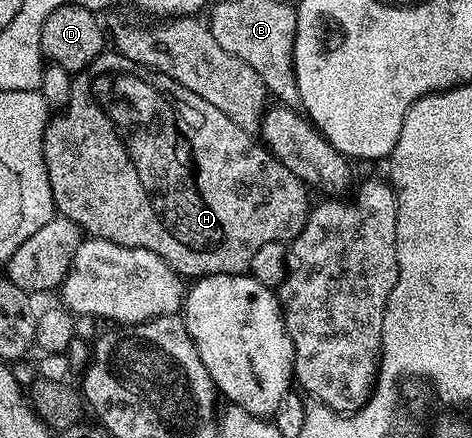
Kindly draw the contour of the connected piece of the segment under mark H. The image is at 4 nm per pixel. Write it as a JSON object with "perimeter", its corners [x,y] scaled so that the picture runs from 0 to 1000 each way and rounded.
{"perimeter":[[[222,119],[208,126],[180,160],[167,162],[167,167],[155,176],[144,235],[125,256],[112,258],[108,267],[104,267],[102,290],[93,304],[93,363],[97,365],[97,388],[106,402],[106,429],[114,447],[114,466],[119,468],[121,482],[125,482],[133,495],[146,498],[157,511],[165,511],[180,537],[214,543],[216,548],[233,548],[242,557],[258,557],[267,566],[309,566],[318,575],[343,584],[343,594],[352,594],[352,603],[360,603],[373,614],[375,626],[398,639],[434,635],[447,626],[519,623],[519,619],[532,610],[534,596],[538,594],[538,575],[547,575],[547,566],[555,566],[555,557],[572,557],[574,553],[617,555],[619,546],[636,537],[653,500],[657,477],[657,459],[653,461],[653,443],[657,445],[655,427],[646,425],[631,402],[623,402],[623,393],[614,393],[614,384],[597,377],[595,370],[570,347],[566,333],[544,322],[536,308],[523,306],[513,292],[504,292],[504,283],[496,283],[496,274],[487,274],[487,265],[479,265],[479,256],[462,256],[462,247],[453,247],[453,237],[436,237],[436,228],[428,228],[428,219],[411,219],[411,210],[403,210],[403,201],[386,201],[386,192],[377,192],[360,174],[343,174],[318,155],[294,151],[290,142],[284,137],[267,137],[267,128],[258,128],[250,119]]]}

